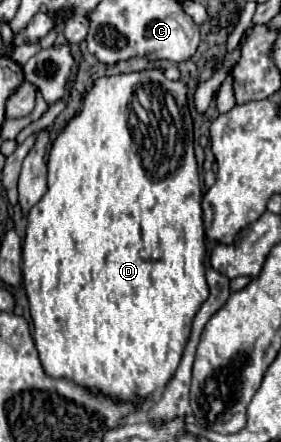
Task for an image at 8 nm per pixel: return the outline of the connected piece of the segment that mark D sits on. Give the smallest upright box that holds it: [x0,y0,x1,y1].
[23,69,209,401]

